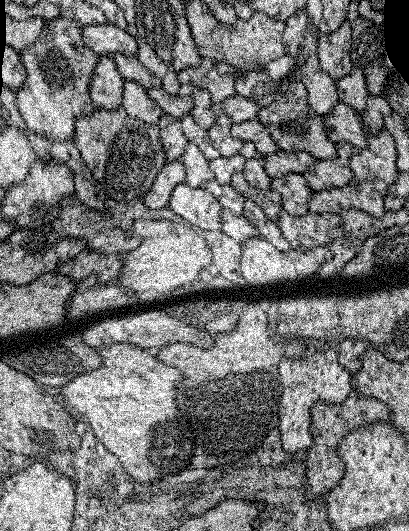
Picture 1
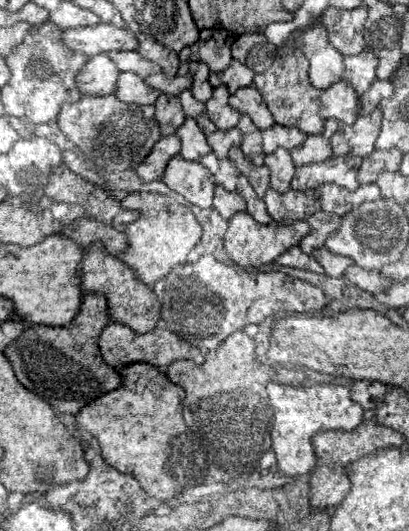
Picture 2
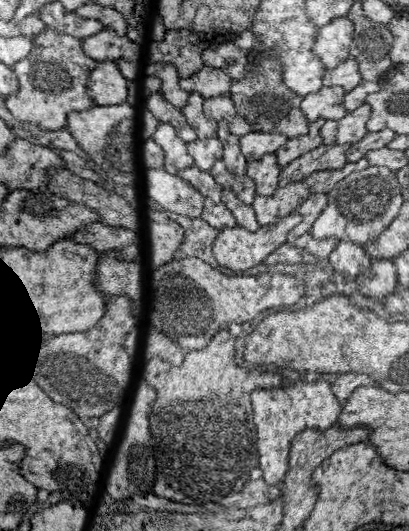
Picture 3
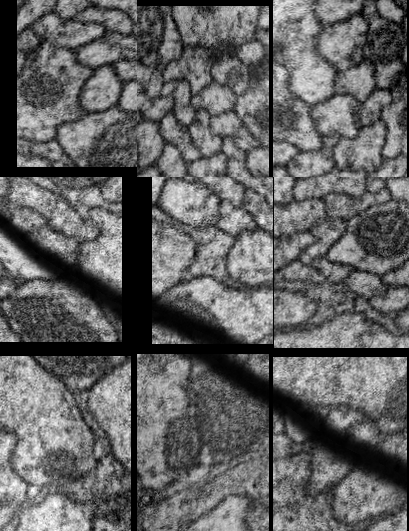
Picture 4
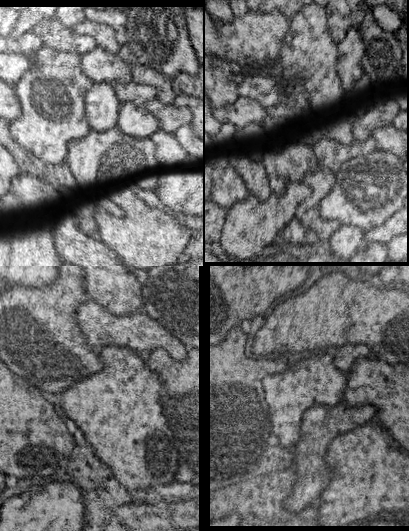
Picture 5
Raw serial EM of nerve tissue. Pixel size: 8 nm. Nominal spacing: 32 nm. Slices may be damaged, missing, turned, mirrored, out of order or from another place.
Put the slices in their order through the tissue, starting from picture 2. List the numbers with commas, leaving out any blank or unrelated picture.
2, 1, 4, 3, 5

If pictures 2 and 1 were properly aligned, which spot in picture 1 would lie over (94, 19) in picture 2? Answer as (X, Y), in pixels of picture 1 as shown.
(101, 17)

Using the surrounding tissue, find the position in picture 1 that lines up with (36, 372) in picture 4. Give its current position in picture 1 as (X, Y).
(3, 371)

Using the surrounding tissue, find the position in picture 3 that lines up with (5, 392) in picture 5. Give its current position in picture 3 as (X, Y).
(41, 415)

